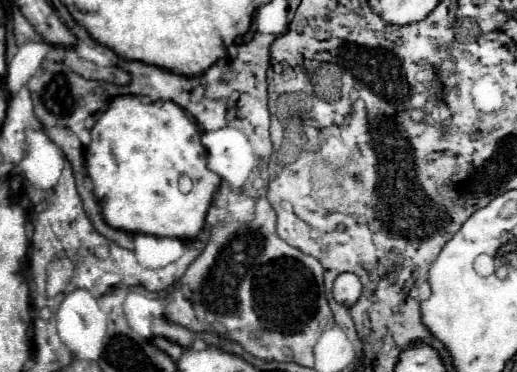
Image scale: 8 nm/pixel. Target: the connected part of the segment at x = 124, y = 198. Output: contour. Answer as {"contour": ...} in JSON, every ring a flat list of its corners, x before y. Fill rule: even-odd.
{"contour":[[118,96,114,100,110,100,110,106,98,114,98,120,92,128,92,142,90,146,86,148,86,164,88,164,88,176,94,184,94,194,98,196,100,204,102,204,102,216,104,220,116,228,116,230,122,230,122,232,128,232,128,234,150,234,150,236,158,236,158,238,176,238,176,240,192,240,198,236,198,232,204,228,204,220,206,220,206,214,208,214,208,208,212,204,212,198,216,194,216,190,220,188,220,176,214,174,208,166,206,166,206,148,202,146,200,142,200,130,196,128,196,124,186,116,186,112,176,106,174,102,164,102,160,106,156,104,140,104,140,100,136,96],[186,174,192,178,194,182,194,188,190,194,182,194,178,190,178,180,180,176]]}

